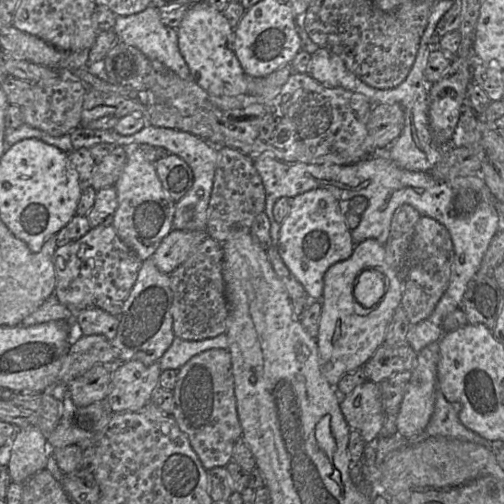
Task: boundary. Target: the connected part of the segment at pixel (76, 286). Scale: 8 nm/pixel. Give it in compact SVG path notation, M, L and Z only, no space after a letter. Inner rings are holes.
M112 225L93 227L80 239L56 248L54 293L71 311L94 306L99 297L124 302L137 280L141 264L142 260L121 240Z

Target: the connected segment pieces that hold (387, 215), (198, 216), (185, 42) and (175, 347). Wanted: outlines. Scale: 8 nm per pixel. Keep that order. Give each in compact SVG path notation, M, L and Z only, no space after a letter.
M375 150L373 154L353 164L308 164L288 163L276 158L272 152L264 151L253 157L254 166L261 176L265 189L265 209L270 222L272 245L278 246L280 223L273 215L273 206L282 196L293 198L306 191L324 188L340 202L348 202L356 195L365 196L368 206L360 215L358 226L351 230L352 240L358 244L373 238L385 245L390 237L390 226L394 211L402 204L410 204L421 216L434 218L450 233L454 246L454 261L447 290L433 312L426 319L411 324L406 342L419 352L428 344L438 342L444 333L443 319L461 307L468 283L480 268L488 246L501 228L501 214L494 197L481 175L459 176L448 181L437 181L429 172L410 171L400 167L387 155L387 150Z
M146 125L141 130L122 135L113 128L108 129L86 129L78 127L69 133L73 149L88 148L99 143L112 143L116 146L138 146L140 144L151 144L162 146L170 154L182 158L193 171L193 184L189 191L175 204L175 215L173 229L189 231L206 231L207 212L210 196L214 183L214 176L218 165L218 148L201 137L183 130Z
M207 2L190 5L178 26L178 47L192 78L213 96L257 95L274 98L294 73L291 64L284 65L265 77L246 74L234 52L234 28L225 16Z
M226 333L204 340L185 340L175 336L171 346L159 360L161 370L179 370L192 357L209 349L228 349Z

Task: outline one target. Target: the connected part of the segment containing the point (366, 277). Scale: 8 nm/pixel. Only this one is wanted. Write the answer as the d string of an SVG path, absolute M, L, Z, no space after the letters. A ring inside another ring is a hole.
M367 268L358 275L353 294L364 308L374 307L383 297L388 286L388 278L375 268Z

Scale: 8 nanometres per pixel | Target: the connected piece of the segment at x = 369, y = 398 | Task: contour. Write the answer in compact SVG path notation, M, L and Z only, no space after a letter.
M366 381L355 387L345 395L340 409L349 427L358 431L364 442L380 436L384 425L384 409L378 384Z

